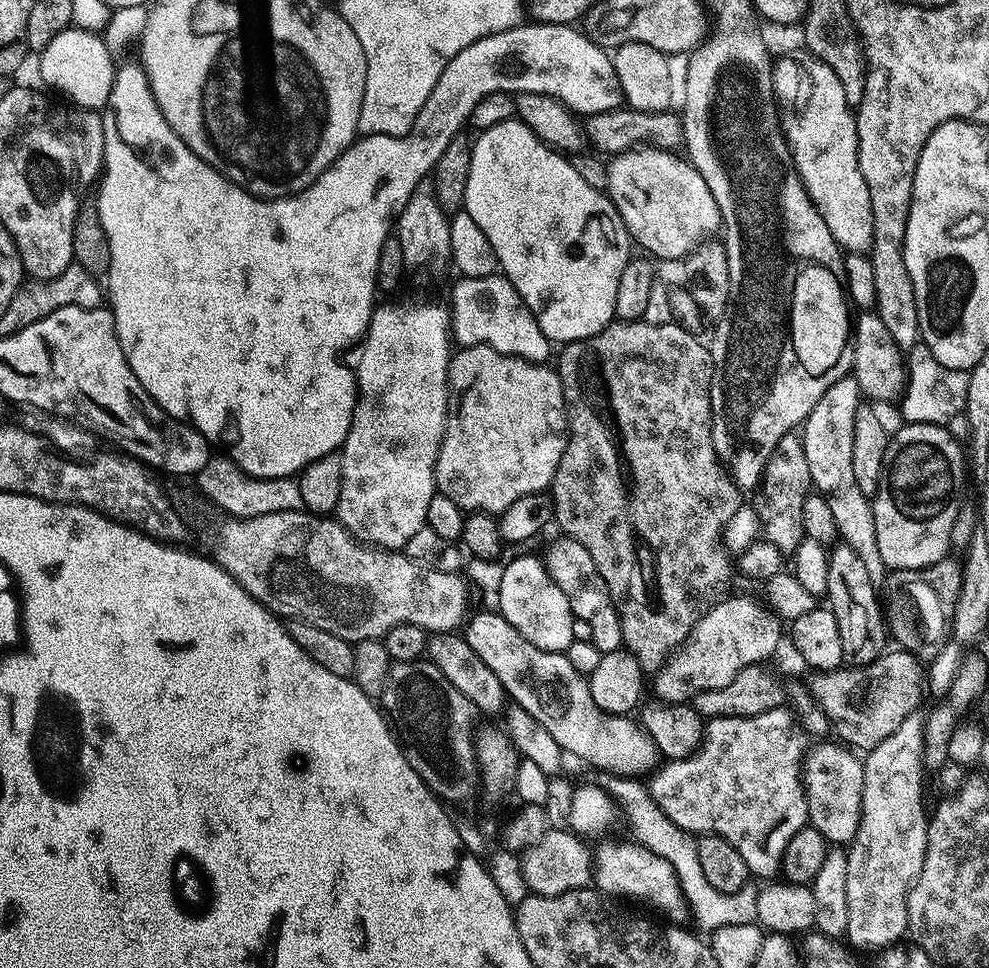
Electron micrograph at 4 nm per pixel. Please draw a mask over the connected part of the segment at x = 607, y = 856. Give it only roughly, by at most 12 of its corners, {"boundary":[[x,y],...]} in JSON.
{"boundary":[[646,845],[594,848],[594,884],[689,919],[674,866]]}

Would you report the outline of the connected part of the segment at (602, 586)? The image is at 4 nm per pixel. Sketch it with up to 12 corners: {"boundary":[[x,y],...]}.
{"boundary":[[576,540],[543,553],[550,578],[603,654],[622,647],[610,590]]}

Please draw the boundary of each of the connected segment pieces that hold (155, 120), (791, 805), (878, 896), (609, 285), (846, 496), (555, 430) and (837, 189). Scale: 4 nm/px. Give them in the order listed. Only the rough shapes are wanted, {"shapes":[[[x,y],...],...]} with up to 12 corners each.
{"shapes":[[[521,22],[266,200],[139,63],[95,201],[130,370],[245,473],[343,445],[382,242],[495,92],[621,107]],[[787,707],[711,718],[651,793],[753,877],[808,824],[809,733]],[[919,711],[863,757],[846,940],[905,939],[922,872]],[[520,119],[472,140],[463,211],[542,334],[616,320],[633,241]],[[851,375],[802,425],[813,489],[837,537],[885,583],[872,501],[853,473],[862,393]],[[485,344],[448,362],[436,490],[505,512],[568,441],[559,371]],[[811,52],[772,69],[792,161],[840,249],[871,253],[853,105]]]}

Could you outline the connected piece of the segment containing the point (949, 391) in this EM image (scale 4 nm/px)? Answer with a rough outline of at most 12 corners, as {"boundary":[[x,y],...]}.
{"boundary":[[906,354],[902,420],[947,425],[963,413],[969,371]]}

